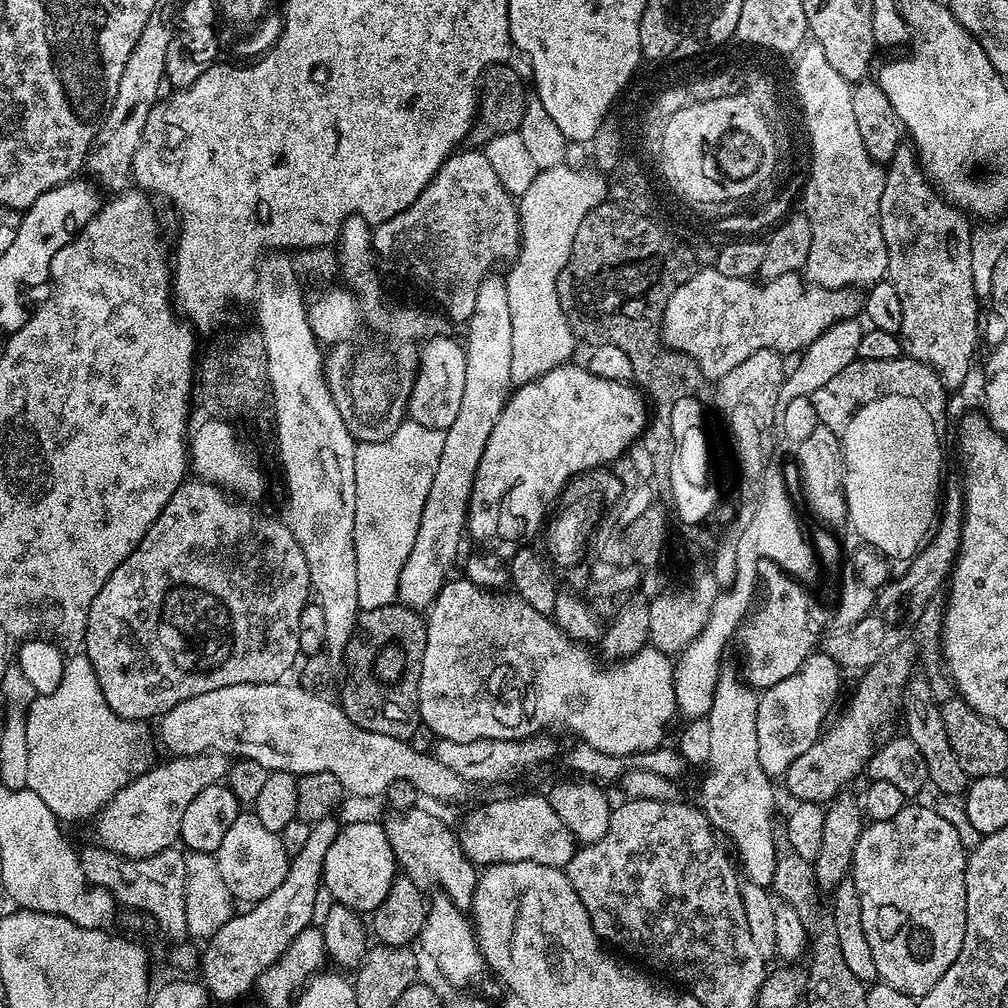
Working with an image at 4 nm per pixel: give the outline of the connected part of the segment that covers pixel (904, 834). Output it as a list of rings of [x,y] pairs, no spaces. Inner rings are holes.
[[[920,802],[909,803],[901,812],[894,814],[894,818],[873,820],[867,825],[857,840],[850,871],[850,878],[858,886],[858,898],[862,902],[862,930],[866,930],[866,942],[870,942],[870,950],[874,953],[877,977],[883,983],[894,986],[913,998],[925,996],[934,986],[934,982],[938,982],[938,978],[942,978],[942,974],[946,974],[946,970],[954,966],[954,958],[958,958],[962,950],[962,938],[966,938],[966,866],[968,865],[968,852],[959,841],[958,831],[954,826],[946,822],[945,818],[936,812],[935,807],[923,808],[916,803]]]

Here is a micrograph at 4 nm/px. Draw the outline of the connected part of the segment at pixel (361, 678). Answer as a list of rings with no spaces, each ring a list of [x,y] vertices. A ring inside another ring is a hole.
[[[393,602],[386,606],[365,608],[361,611],[360,615],[356,617],[354,634],[344,651],[344,658],[350,658],[351,666],[354,666],[354,668],[346,669],[346,675],[356,676],[356,682],[360,688],[356,688],[356,692],[352,690],[352,694],[350,694],[350,688],[343,683],[338,688],[338,703],[343,708],[346,718],[350,718],[350,722],[354,722],[362,730],[370,730],[374,734],[385,734],[390,738],[410,740],[414,730],[422,723],[420,719],[420,671],[426,650],[427,633],[428,625],[425,617],[417,609],[408,608],[405,604]],[[390,638],[406,640],[408,658],[404,656],[402,650],[398,650],[396,654],[402,658],[402,666],[400,666],[398,674],[408,674],[408,678],[404,680],[402,686],[386,690],[386,688],[378,688],[376,684],[370,682],[368,664],[372,662],[374,648],[380,642],[386,642]]]

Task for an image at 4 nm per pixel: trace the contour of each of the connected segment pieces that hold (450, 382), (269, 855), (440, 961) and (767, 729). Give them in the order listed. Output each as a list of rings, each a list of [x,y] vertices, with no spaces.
[[[436,336],[433,340],[425,339],[418,352],[416,380],[412,383],[408,398],[407,415],[414,422],[431,428],[446,429],[458,415],[458,402],[462,402],[462,382],[464,381],[464,345],[459,339],[451,340],[448,336]]]
[[[242,810],[238,818],[234,818],[230,830],[226,830],[222,838],[222,846],[218,846],[214,855],[218,871],[222,873],[222,882],[226,882],[226,890],[230,890],[233,901],[245,900],[243,903],[248,906],[271,894],[288,873],[290,857],[286,846],[282,846],[280,834],[266,830],[252,810]]]
[[[436,894],[427,901],[428,913],[418,937],[418,944],[424,947],[426,955],[432,959],[434,967],[440,971],[440,976],[448,984],[464,990],[467,984],[472,984],[483,972],[486,972],[484,956],[480,952],[480,943],[476,941],[474,925],[466,915],[465,909],[454,906],[449,896]]]
[[[817,650],[802,662],[797,672],[790,674],[790,678],[782,678],[782,682],[759,693],[758,762],[767,776],[783,777],[790,762],[814,746],[829,719],[828,711],[840,692],[840,675],[842,669],[834,657]]]

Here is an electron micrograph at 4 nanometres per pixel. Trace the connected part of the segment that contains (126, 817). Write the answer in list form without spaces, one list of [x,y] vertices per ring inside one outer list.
[[[202,752],[193,756],[172,756],[165,764],[149,767],[131,780],[95,817],[96,832],[100,835],[99,843],[110,848],[119,856],[153,856],[154,854],[173,847],[180,839],[182,817],[186,815],[186,806],[194,802],[202,790],[211,784],[219,784],[227,777],[230,769],[229,757],[223,752]]]

